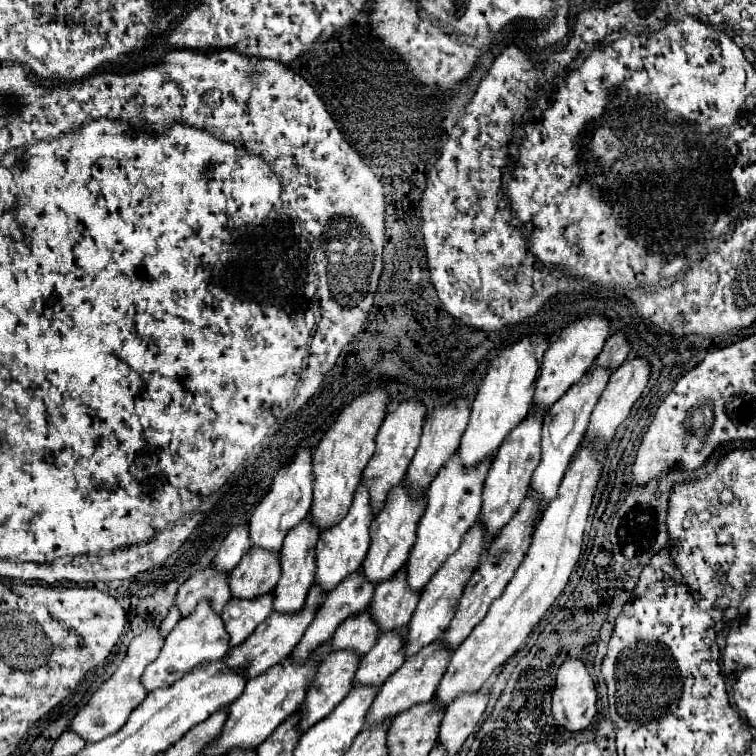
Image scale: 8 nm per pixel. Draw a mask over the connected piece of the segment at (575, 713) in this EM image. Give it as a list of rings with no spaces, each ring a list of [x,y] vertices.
[[[567,659],[559,667],[551,709],[555,721],[571,733],[581,733],[589,727],[597,709],[597,691],[579,659]]]

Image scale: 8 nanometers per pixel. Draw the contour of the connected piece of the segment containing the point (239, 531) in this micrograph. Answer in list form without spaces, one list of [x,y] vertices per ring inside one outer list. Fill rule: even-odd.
[[[247,525],[233,527],[229,531],[229,535],[225,537],[219,553],[215,555],[213,567],[217,567],[217,571],[221,571],[221,573],[231,573],[249,549],[251,549],[251,541],[249,541]]]

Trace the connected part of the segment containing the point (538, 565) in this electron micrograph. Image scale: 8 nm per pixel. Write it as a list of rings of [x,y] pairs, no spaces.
[[[587,447],[577,451],[561,481],[557,497],[549,503],[539,525],[535,527],[533,541],[523,563],[515,571],[503,595],[491,603],[485,619],[451,655],[447,671],[439,681],[433,697],[435,705],[439,705],[441,709],[447,709],[461,693],[475,693],[477,689],[481,689],[489,681],[493,671],[501,667],[525,643],[527,635],[533,631],[533,627],[541,621],[541,617],[565,589],[573,565],[581,555],[583,531],[591,509],[593,491],[601,475],[603,459],[603,453],[593,455],[593,451],[589,451]]]

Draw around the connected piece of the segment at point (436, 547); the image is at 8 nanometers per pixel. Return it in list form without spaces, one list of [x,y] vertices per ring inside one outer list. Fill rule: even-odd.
[[[457,455],[445,463],[441,473],[431,481],[427,489],[427,507],[417,523],[417,541],[409,553],[409,559],[405,563],[407,573],[407,587],[411,591],[421,591],[427,581],[437,573],[437,569],[447,561],[449,555],[453,555],[463,535],[471,529],[471,525],[477,521],[479,509],[481,509],[481,487],[489,471],[489,459],[477,465],[477,469],[463,469]]]

